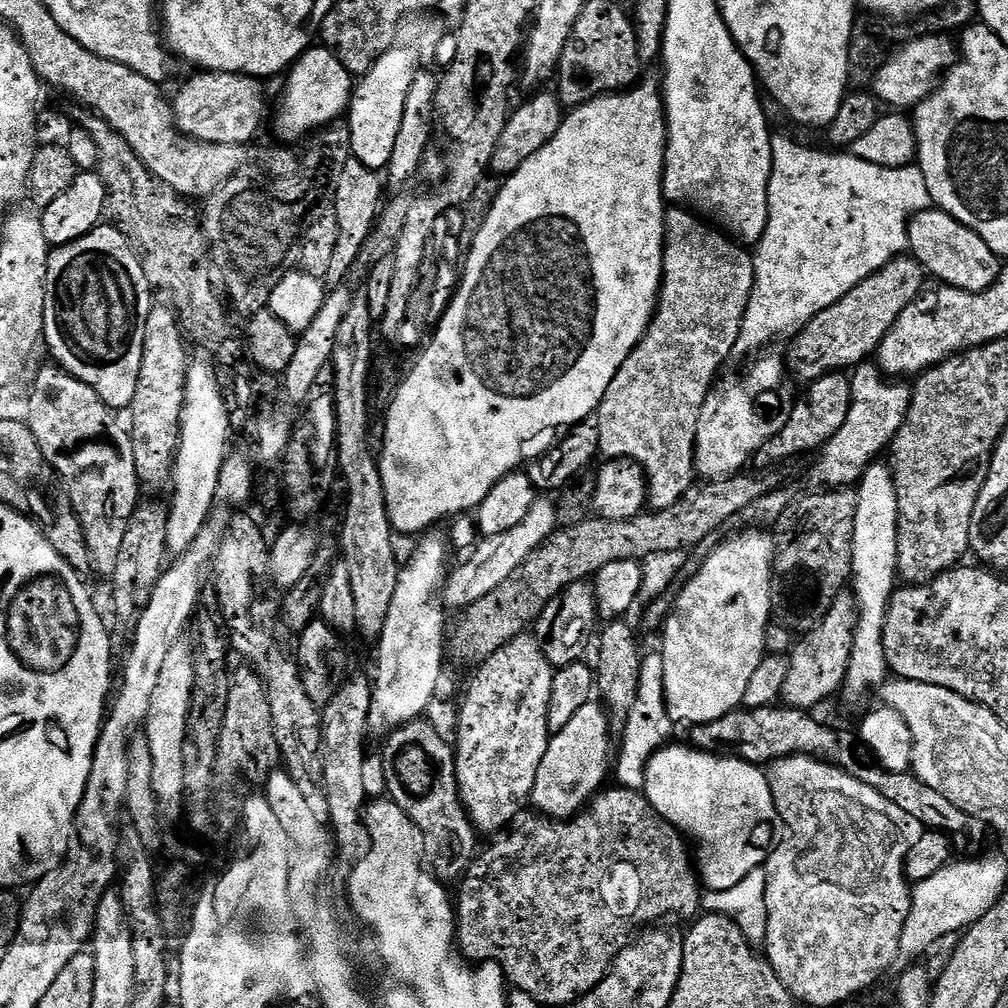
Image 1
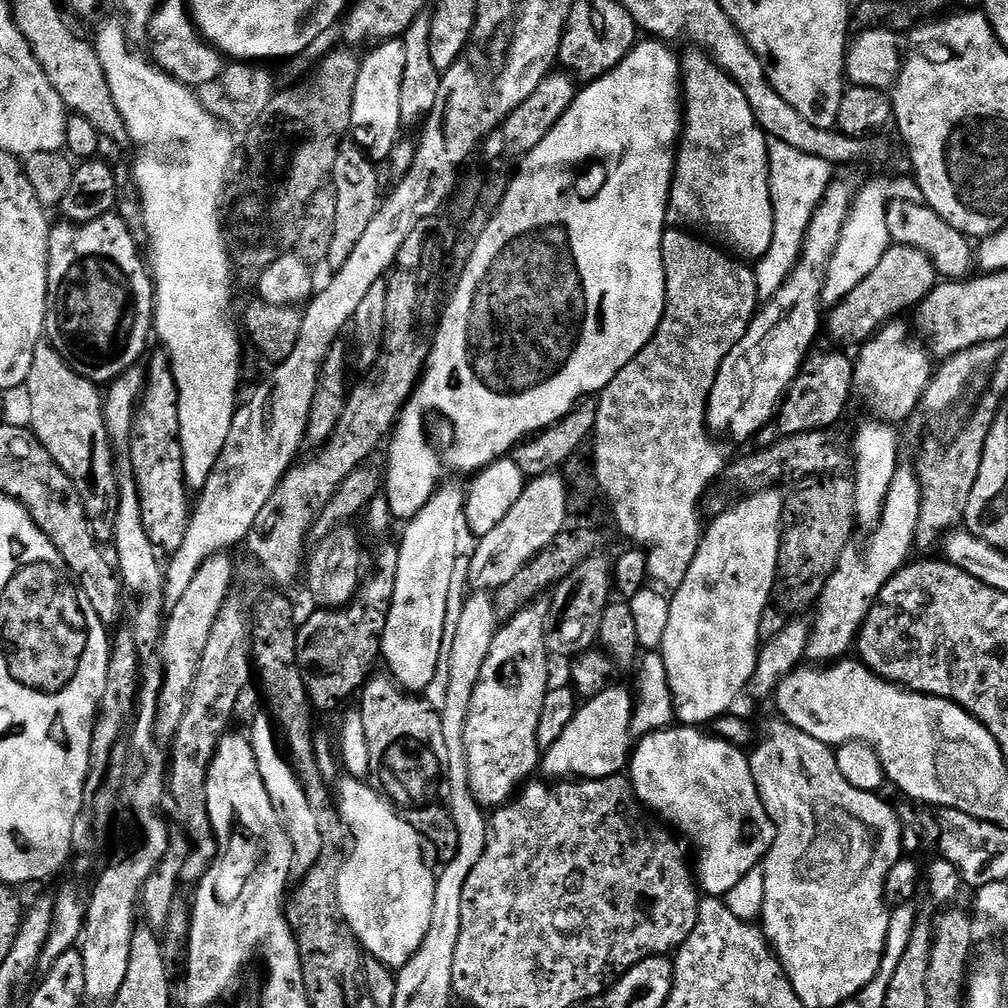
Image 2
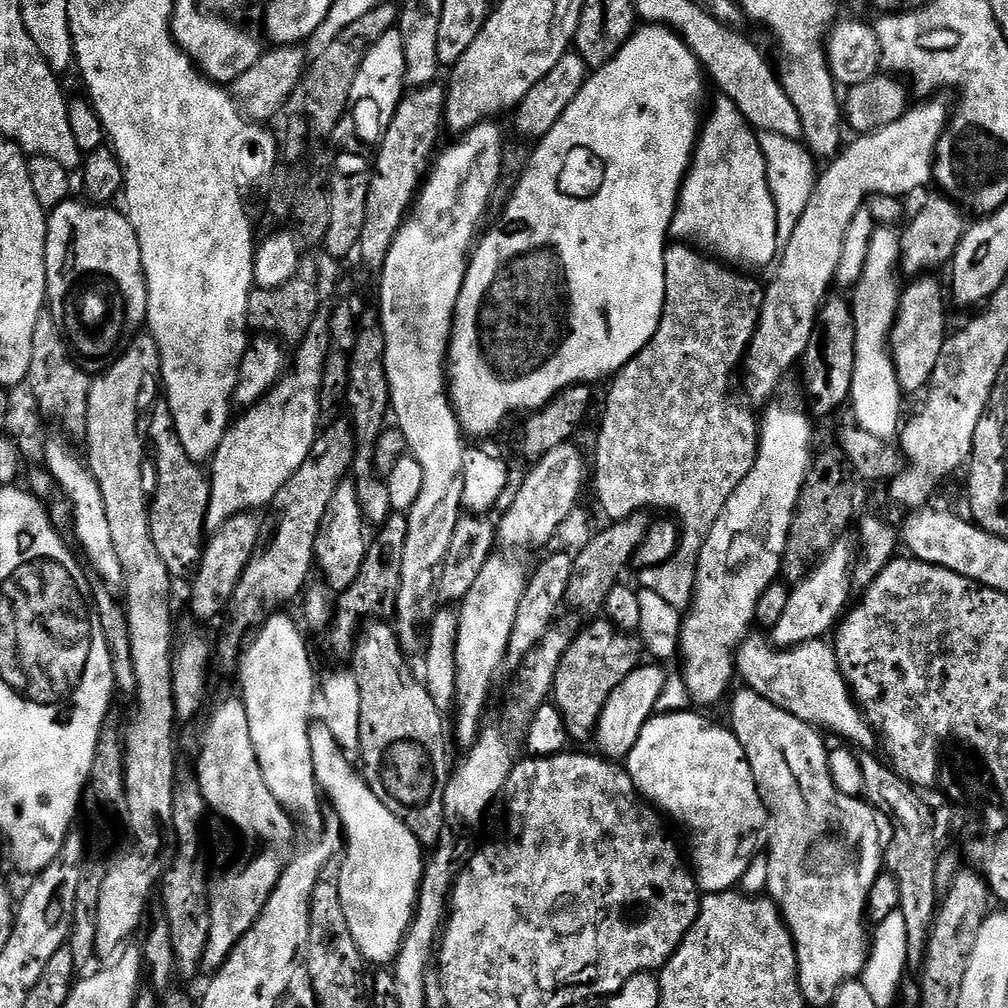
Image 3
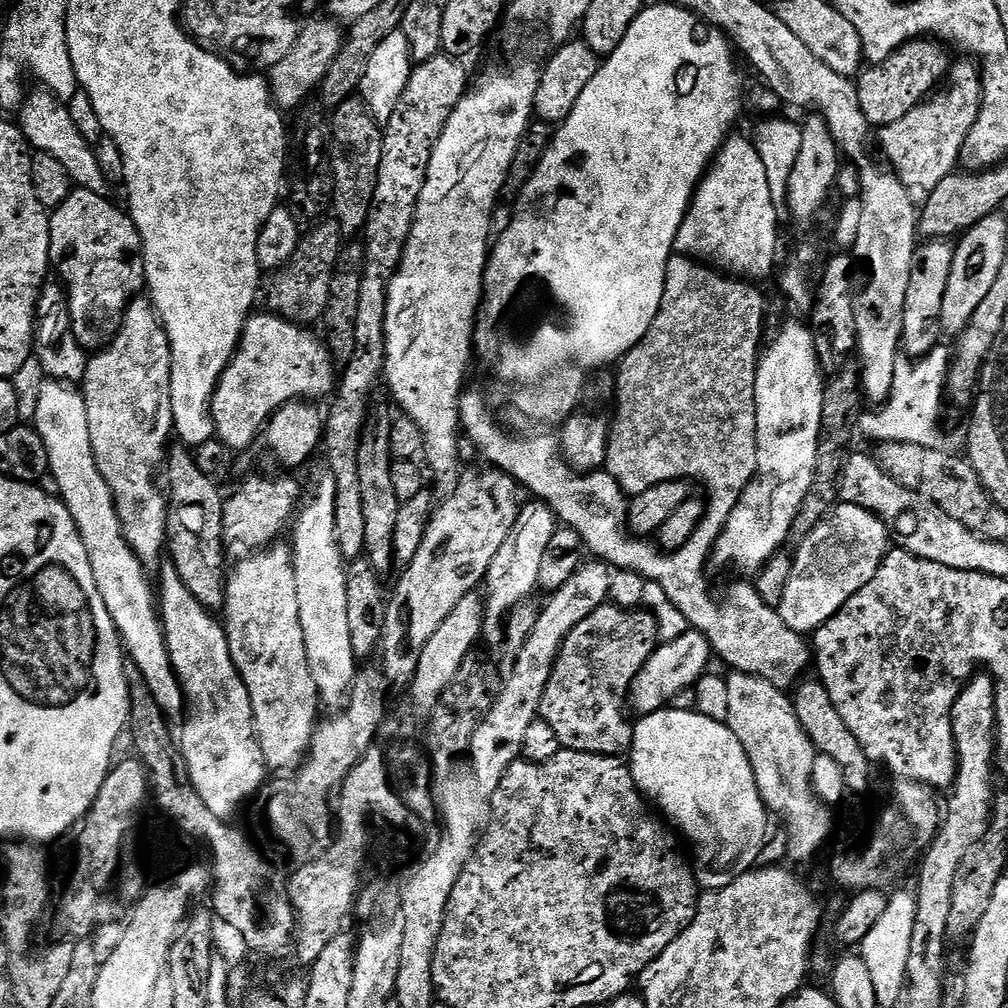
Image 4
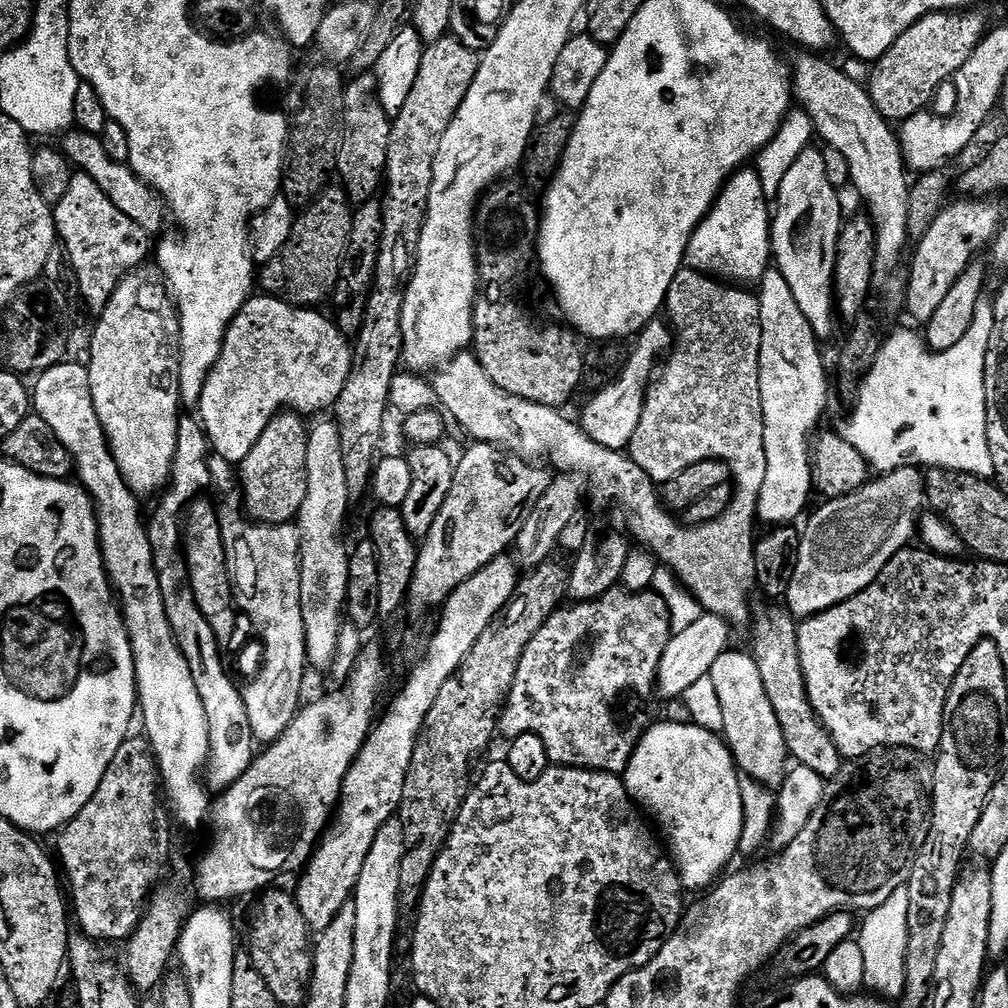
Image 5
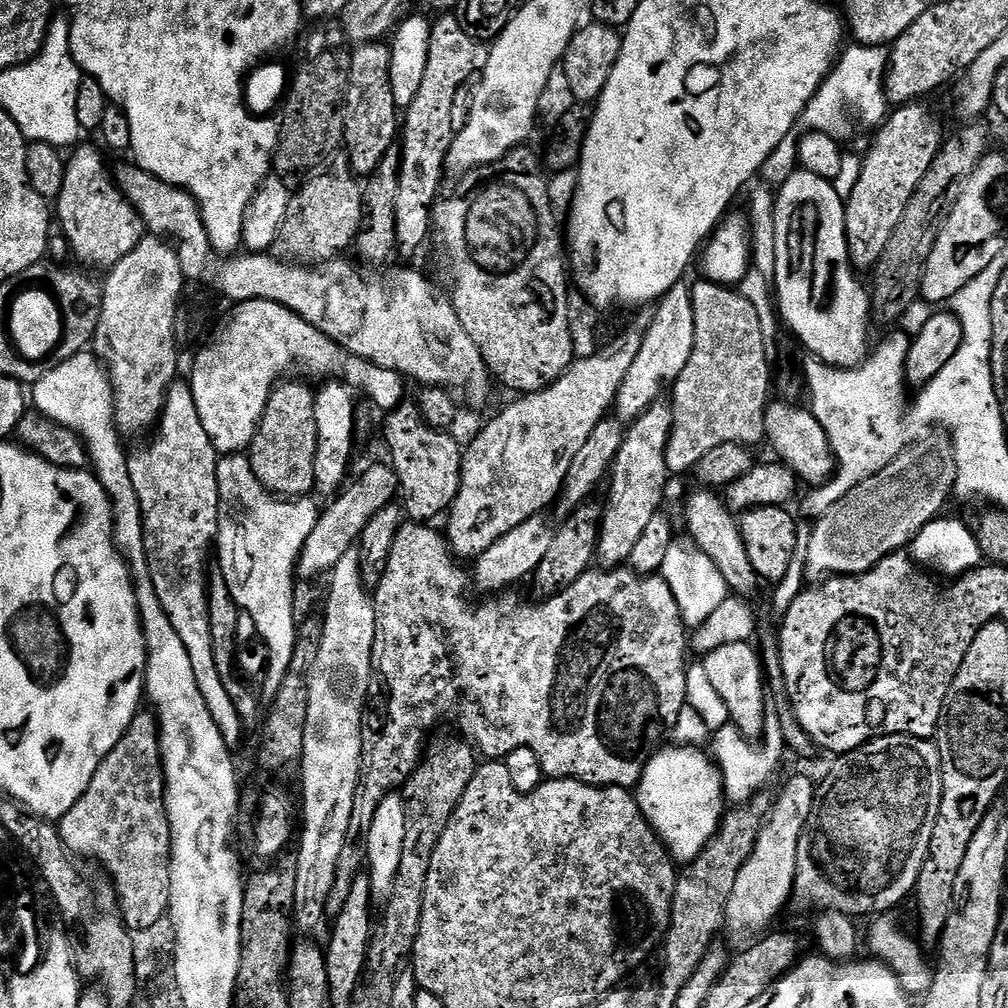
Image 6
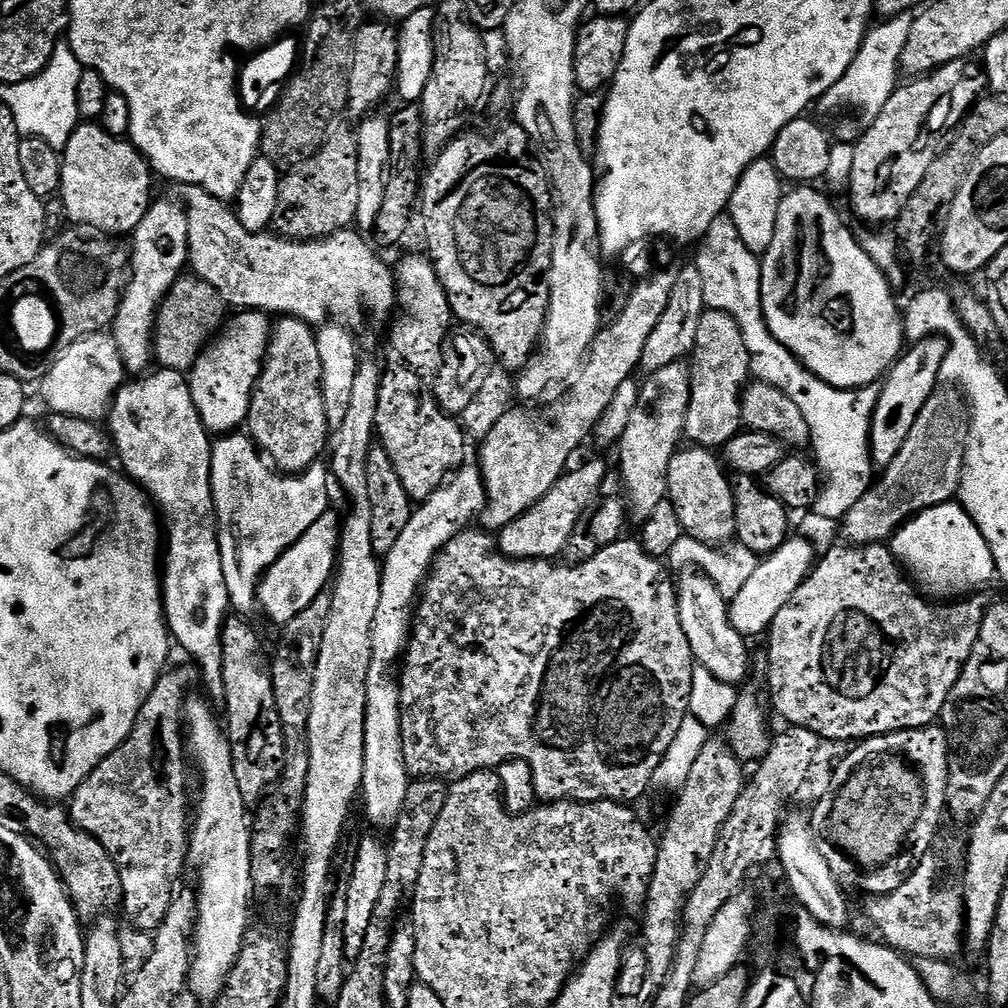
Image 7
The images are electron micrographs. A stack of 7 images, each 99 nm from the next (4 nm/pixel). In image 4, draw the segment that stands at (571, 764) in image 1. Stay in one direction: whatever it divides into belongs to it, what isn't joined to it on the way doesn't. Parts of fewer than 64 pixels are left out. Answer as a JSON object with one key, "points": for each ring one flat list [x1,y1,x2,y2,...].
{"points":[[689,630,682,634,682,638,676,638,669,644,661,643,646,662,646,666,642,666,642,670,634,678,630,693,631,707,637,708,640,714,659,712,660,709,669,707,676,695,695,686,709,671,708,659,713,659,713,656,708,639,695,630]]}

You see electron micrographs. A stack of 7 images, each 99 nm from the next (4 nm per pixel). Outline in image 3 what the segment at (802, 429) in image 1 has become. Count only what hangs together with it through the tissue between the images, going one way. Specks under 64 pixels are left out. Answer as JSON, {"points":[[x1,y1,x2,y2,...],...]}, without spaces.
{"points":[[836,294,829,295,828,299,825,300,824,305,820,307,820,313,818,314,818,318,816,319,816,325,814,326,814,330,812,331,812,337,810,338,810,342,806,346,806,350,804,351,804,355,802,357,802,368,804,364,804,392,808,395,808,400,812,403,812,408,810,407,810,412,813,417,816,416,828,416,831,412,836,412,840,407,847,405,850,400,850,386,854,382,854,314,852,313,851,303,847,299,844,300,840,296,836,296]]}

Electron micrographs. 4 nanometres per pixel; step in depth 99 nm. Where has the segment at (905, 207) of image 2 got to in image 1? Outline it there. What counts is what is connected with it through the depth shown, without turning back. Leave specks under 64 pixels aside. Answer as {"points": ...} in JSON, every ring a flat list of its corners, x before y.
{"points":[[939,210,917,212,908,221,908,252,911,259,926,269,929,277,937,276,941,285,950,288,981,292,992,288,1000,277,1001,257,996,256,970,226,962,226,962,222]]}

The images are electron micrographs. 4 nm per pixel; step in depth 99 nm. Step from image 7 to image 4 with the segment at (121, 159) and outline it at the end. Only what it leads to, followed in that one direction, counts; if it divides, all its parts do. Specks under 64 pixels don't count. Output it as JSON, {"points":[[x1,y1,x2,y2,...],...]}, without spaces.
{"points":[[73,187,71,194,66,198,66,202,62,202,62,206,54,209,48,221,50,226,50,254,52,255,50,264,55,271,56,268,60,271,61,277,59,276,59,279,68,293,68,316,72,319,72,333,85,350,99,350,111,341,112,337,116,335,116,331,120,328,124,311,133,300,141,295,142,289,146,284,144,278,144,244,140,240,140,231,136,228,135,222,132,221,127,211,123,207,115,208,108,199,107,195,99,196,85,188]]}

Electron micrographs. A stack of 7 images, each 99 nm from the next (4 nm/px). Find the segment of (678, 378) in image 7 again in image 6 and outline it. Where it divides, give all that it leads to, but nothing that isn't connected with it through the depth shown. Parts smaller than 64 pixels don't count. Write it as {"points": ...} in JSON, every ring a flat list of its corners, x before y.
{"points":[[657,402,652,404,646,409,645,412,640,413,635,420,631,421,627,425,626,431,624,433,624,441,622,446,618,450,615,460,612,461,612,466,610,469,610,481,612,480,612,485,608,488,608,501,603,501,602,511,600,513,600,533,596,539,596,550,594,555,594,560,601,569,607,570,609,568,619,568,621,566,628,564,628,559,630,558,631,551,634,550,635,543,638,542,638,537,646,530,646,526,650,522,650,518,654,518,658,515,660,498,662,496,662,490,668,484,668,479,670,479,670,473,668,467,666,466,666,446,668,445,668,439,672,433,672,409,667,403]]}

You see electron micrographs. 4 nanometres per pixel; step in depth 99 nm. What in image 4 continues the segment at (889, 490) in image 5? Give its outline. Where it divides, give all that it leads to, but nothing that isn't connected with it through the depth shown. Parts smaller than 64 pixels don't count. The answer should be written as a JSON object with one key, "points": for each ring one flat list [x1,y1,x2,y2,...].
{"points":[[837,503,835,507,825,520,813,526,812,533,801,542,800,549,795,549,790,582,786,585,786,595,782,597,778,609,782,622,786,622,790,630,801,634,815,633,817,628,834,618,834,614,841,612,846,602,850,602,850,598,854,598,854,594,858,594,858,590,862,590,862,586,874,578,880,563,890,551,888,525,879,516,853,504]]}

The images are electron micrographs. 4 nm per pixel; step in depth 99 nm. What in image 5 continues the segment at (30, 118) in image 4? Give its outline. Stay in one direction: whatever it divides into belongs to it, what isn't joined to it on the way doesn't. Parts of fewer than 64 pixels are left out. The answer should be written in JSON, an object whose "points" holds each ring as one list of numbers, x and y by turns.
{"points":[[69,130,63,133,62,140,64,140,64,144,62,143,64,157,72,163,73,169,85,172,90,178,94,178,94,182,98,182,98,187,102,189,102,194,106,194,106,198,110,198,110,202,114,202,114,206,118,206,118,210,126,214,126,218,138,222,138,226,142,226,142,230,149,234,155,234,163,226,166,205,160,199,160,195,153,192,152,187,129,164,114,162,114,158,106,154,99,136]]}

